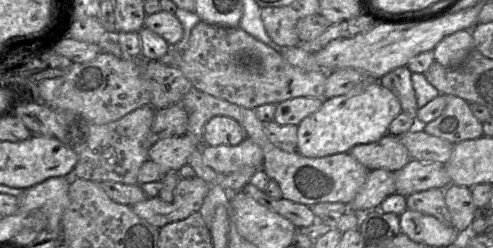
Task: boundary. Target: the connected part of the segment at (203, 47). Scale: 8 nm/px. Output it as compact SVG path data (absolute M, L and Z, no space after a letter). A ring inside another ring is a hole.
M200 21L191 31L185 50L178 55L178 67L193 86L204 93L248 109L296 97L324 98L327 72L307 71L291 65L281 54L238 27L224 27Z

